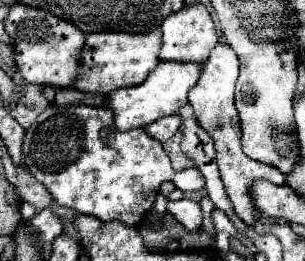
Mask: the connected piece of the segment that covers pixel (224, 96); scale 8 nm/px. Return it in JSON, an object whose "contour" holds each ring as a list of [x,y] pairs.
{"contour":[[[217,44],[203,66],[197,86],[189,90],[189,104],[193,106],[195,118],[201,124],[201,128],[215,142],[221,180],[225,184],[227,196],[231,198],[237,216],[247,226],[253,226],[255,224],[255,204],[253,204],[253,196],[249,192],[249,188],[253,186],[253,180],[269,180],[271,184],[283,184],[285,174],[281,174],[277,168],[273,168],[269,164],[263,164],[263,162],[257,162],[257,160],[245,156],[241,150],[241,120],[237,116],[237,108],[233,102],[233,90],[235,90],[237,76],[239,76],[237,54],[231,48]]]}

